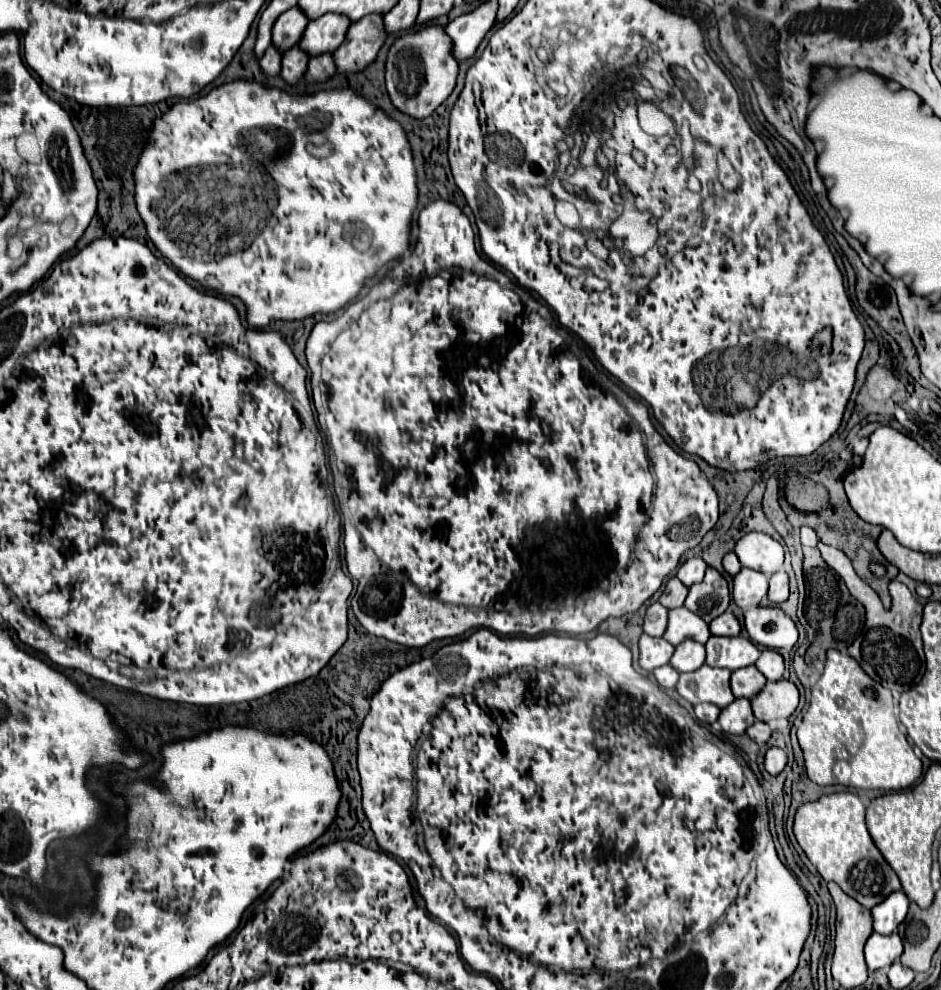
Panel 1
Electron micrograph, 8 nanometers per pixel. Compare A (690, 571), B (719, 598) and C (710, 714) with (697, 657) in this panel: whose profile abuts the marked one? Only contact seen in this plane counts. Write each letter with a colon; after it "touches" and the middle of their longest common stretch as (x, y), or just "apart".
A: apart
B: apart
C: apart

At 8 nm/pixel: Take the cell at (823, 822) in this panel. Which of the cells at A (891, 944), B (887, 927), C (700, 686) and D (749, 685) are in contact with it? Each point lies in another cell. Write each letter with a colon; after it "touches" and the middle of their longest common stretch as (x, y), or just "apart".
A: apart
B: touches (885, 898)
C: apart
D: apart

